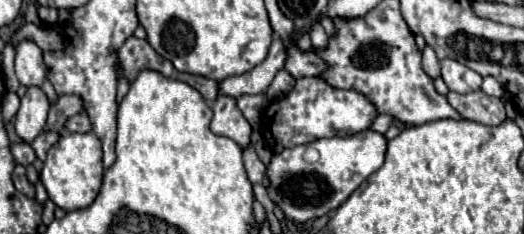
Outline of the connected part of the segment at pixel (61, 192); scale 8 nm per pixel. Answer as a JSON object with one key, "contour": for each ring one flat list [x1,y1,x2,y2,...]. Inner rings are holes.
{"contour":[[66,132,60,136,58,144,54,144,44,160,44,168,40,172,40,180,48,192,48,198,62,210,80,210,88,208,94,202,94,196,102,184,102,144,98,136,90,134,72,134]]}

